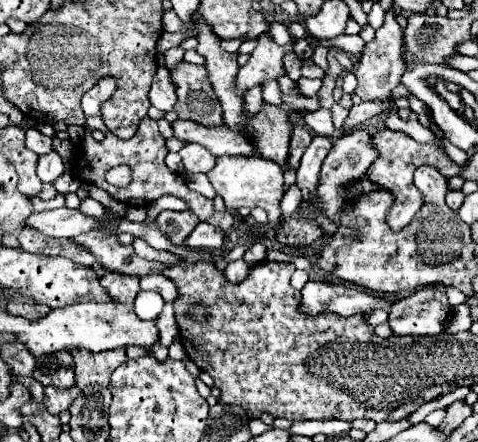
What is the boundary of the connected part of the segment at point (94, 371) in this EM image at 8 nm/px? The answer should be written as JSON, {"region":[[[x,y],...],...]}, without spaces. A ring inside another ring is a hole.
{"region":[[[78,347],[78,351],[68,351],[68,353],[74,359],[74,375],[76,375],[76,385],[80,389],[90,383],[108,387],[112,371],[128,360],[124,347],[104,351],[98,355],[94,355],[92,351],[82,351],[80,347]]]}

